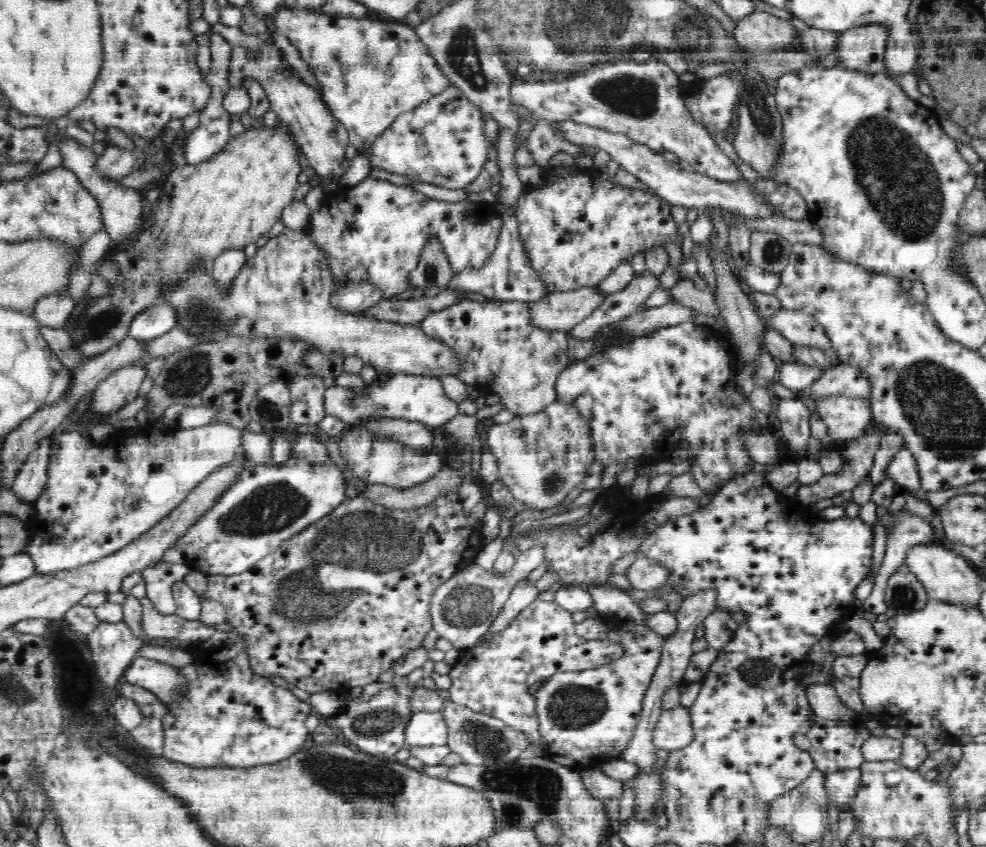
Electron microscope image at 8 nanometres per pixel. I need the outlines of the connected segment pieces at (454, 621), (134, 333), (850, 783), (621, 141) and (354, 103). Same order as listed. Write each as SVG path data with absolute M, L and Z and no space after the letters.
M530 548L528 551L516 552L515 564L507 572L484 570L473 562L438 585L430 600L430 617L438 636L449 640L456 649L477 645L485 629L500 614L514 586L536 570L542 560L543 551L540 548Z
M159 302L133 320L133 323L130 324L129 336L149 341L178 326L178 310L170 307L169 302Z
M861 768L828 774L826 778L829 799L838 806L838 811L846 811L848 805L852 804L852 798L859 788Z
M573 120L560 121L560 124L556 124L555 121L550 121L550 127L552 130L559 128L565 134L565 139L571 143L579 145L584 145L587 147L593 146L602 150L605 150L610 154L611 158L615 160L619 165L621 165L625 170L633 174L636 178L641 180L644 184L647 184L652 191L657 192L658 196L661 196L664 200L668 200L672 205L676 206L686 206L686 207L720 207L726 211L738 212L745 218L770 218L770 216L781 215L778 209L771 210L770 207L765 206L759 198L755 198L751 186L747 184L730 184L724 183L720 180L711 179L710 177L688 170L687 167L680 166L674 162L666 160L666 158L660 155L660 152L650 149L650 147L643 146L643 144L636 143L634 140L628 138L626 135L619 135L618 133L613 133L607 131L603 128L594 128L587 124L578 124Z
M280 4L271 14L271 20L280 34L284 34L292 46L298 49L302 60L315 74L320 83L319 92L330 112L348 131L349 141L363 151L372 146L382 131L385 131L403 112L416 108L431 96L442 93L451 87L448 77L438 69L438 63L420 41L414 25L401 22L388 22L377 17L334 16L322 11L320 6L289 8Z

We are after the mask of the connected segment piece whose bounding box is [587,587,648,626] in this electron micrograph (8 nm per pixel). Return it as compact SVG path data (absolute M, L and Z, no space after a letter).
M588 587L593 605L598 612L616 614L619 620L634 621L638 625L646 625L645 618L648 614L632 601L632 596L624 589L617 587Z

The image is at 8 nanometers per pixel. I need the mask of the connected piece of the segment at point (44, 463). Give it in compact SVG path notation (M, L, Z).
M51 437L43 438L24 462L24 465L12 484L11 490L20 502L34 504L35 500L43 493L47 479L51 450Z

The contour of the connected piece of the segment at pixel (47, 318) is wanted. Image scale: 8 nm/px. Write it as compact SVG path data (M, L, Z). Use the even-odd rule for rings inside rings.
M68 294L51 295L36 303L33 317L42 327L65 329L76 309L77 303Z

